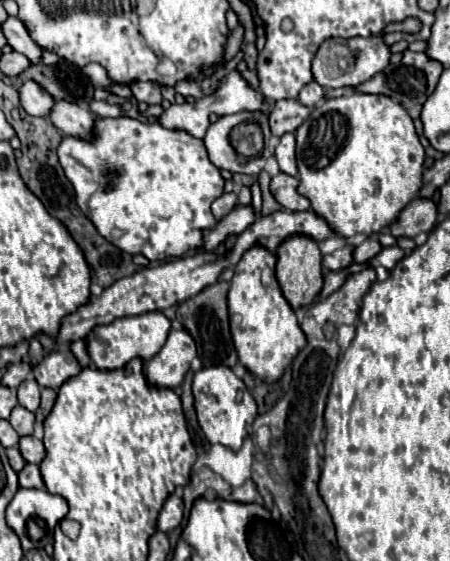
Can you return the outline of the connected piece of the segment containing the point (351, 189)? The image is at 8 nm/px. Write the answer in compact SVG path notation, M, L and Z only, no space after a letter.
M353 93L353 95L345 95L345 97L337 97L337 99L327 99L321 105L317 105L309 117L305 119L305 123L295 131L297 137L297 167L299 167L299 193L305 195L311 201L311 207L317 215L321 215L331 229L341 235L341 237L353 237L357 233L377 233L383 227L391 225L397 215L401 213L401 209L417 197L417 189L421 187L421 173L423 173L423 161L425 161L425 149L415 133L413 127L413 119L409 117L409 113L403 109L403 105L395 103L391 97L387 95L369 95L369 93Z

